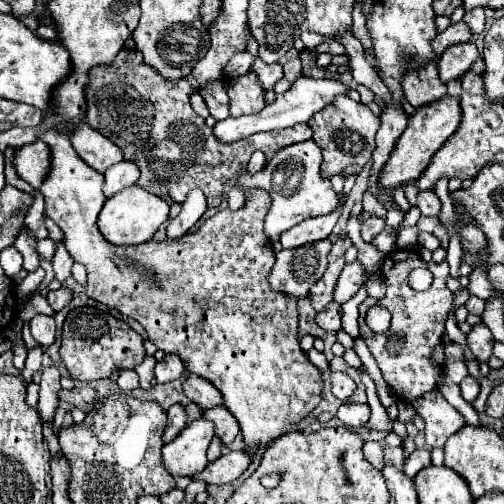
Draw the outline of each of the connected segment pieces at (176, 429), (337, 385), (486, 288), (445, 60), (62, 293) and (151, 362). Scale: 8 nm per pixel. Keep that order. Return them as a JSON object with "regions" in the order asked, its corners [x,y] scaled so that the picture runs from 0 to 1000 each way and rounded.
{"regions":[[[[343,802],[331,813],[331,849],[323,857],[323,877],[339,877],[371,841],[371,825],[367,825],[367,810],[359,802]]],[[[657,738],[657,774],[673,794],[688,798],[704,774],[704,758],[681,738]]],[[[938,536],[938,544],[931,548],[931,579],[946,591],[958,591],[958,595],[966,595],[982,579],[978,563],[966,552],[966,540]]],[[[938,83],[903,87],[903,91],[887,95],[875,107],[871,127],[867,127],[871,131],[871,159],[883,167],[895,159],[915,159],[946,115],[950,115],[950,103]]],[[[117,571],[117,575],[97,575],[93,579],[93,599],[101,603],[101,611],[113,619],[113,615],[121,615],[125,607],[133,607],[137,599],[141,599],[141,591],[145,591],[145,583],[141,583],[141,575],[133,575],[133,571]]],[[[288,706],[288,714],[268,734],[276,742],[284,774],[300,774],[300,766],[304,766],[304,726],[308,726],[308,718],[312,714],[304,706]]]]}

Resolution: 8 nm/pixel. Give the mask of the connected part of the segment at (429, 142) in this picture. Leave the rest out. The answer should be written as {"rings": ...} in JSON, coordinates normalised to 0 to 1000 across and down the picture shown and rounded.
{"rings":[[[879,190],[875,198],[863,198],[847,210],[827,214],[823,226],[812,234],[812,246],[808,246],[804,262],[796,266],[792,282],[784,286],[784,298],[776,302],[768,333],[760,333],[756,361],[764,369],[784,373],[812,357],[827,357],[831,345],[839,345],[839,337],[855,321],[859,306],[891,278],[895,266],[903,266],[915,234],[919,234],[919,218],[915,218],[911,194],[899,194],[899,190]]]}

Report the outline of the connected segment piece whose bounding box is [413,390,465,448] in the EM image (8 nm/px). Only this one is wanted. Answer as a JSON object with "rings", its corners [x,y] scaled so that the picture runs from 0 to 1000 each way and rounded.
{"rings":[[[871,774],[819,798],[827,821],[843,833],[843,873],[859,889],[879,889],[887,869],[923,845],[919,825],[879,790]]]}

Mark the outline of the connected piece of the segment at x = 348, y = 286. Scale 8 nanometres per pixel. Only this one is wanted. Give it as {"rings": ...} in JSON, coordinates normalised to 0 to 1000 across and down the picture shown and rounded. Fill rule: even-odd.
{"rings":[[[704,516],[700,524],[688,524],[669,556],[665,579],[661,579],[661,599],[669,603],[685,603],[720,563],[720,532],[716,524]]]}

